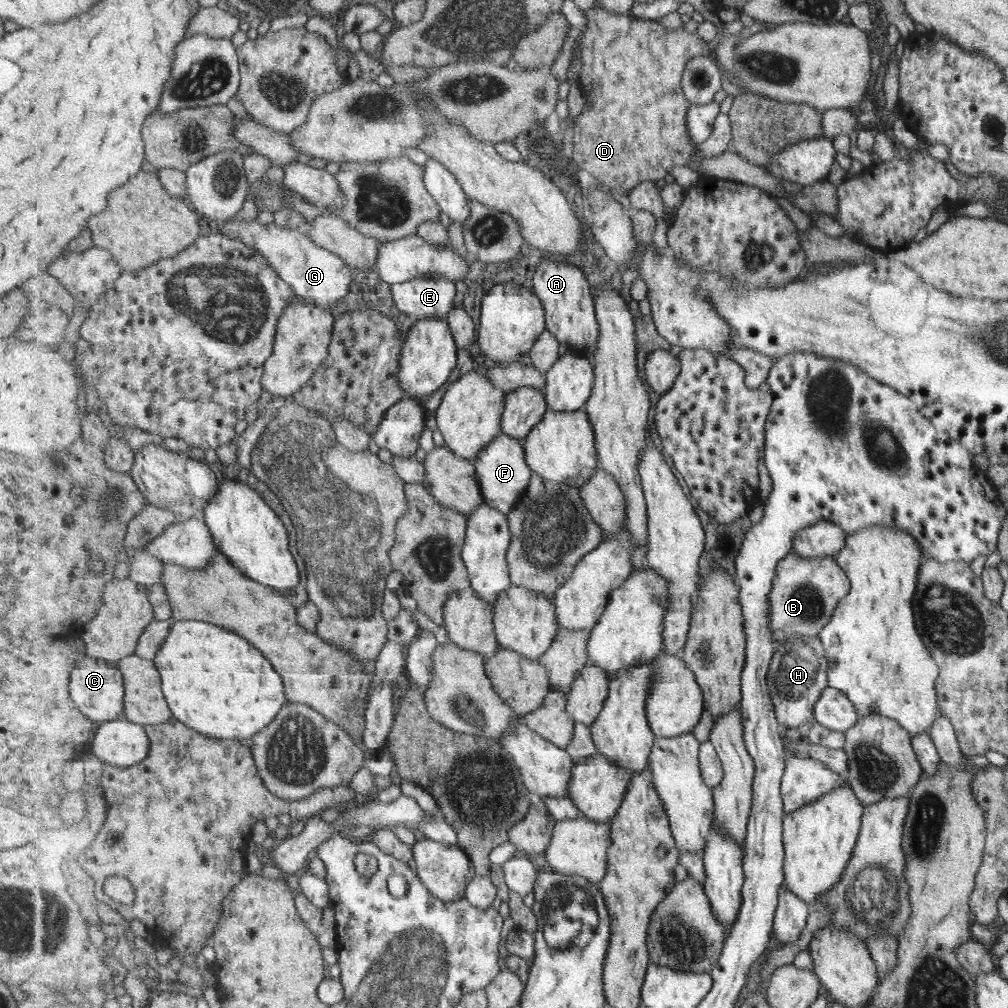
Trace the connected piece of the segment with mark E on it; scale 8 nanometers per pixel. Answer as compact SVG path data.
M439 273L394 284L391 292L399 310L414 319L447 318L457 296L455 281Z

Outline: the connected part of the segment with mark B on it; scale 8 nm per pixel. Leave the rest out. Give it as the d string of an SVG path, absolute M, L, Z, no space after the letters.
M797 552L789 553L777 566L777 576L769 594L769 629L773 629L776 644L783 645L793 635L820 637L842 598L845 598L851 589L852 582L845 570L839 566L835 556L803 558Z

